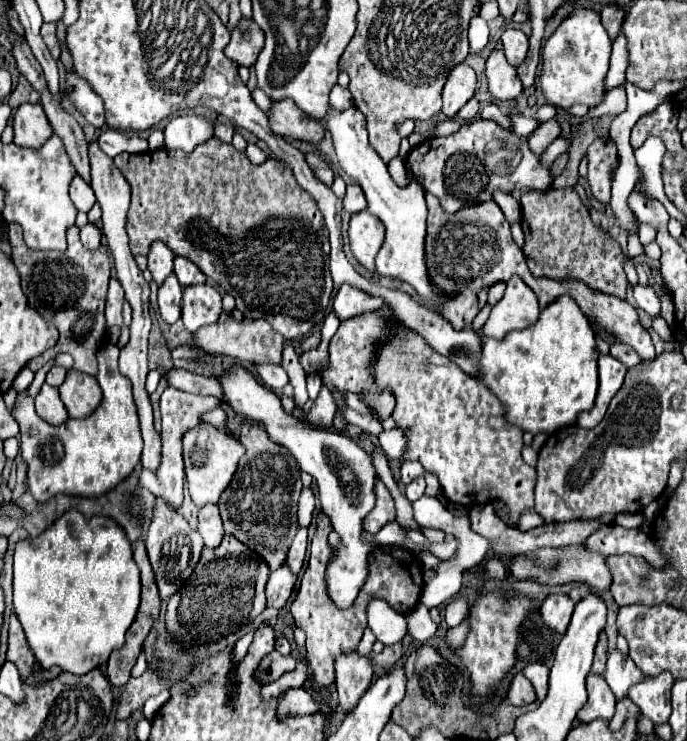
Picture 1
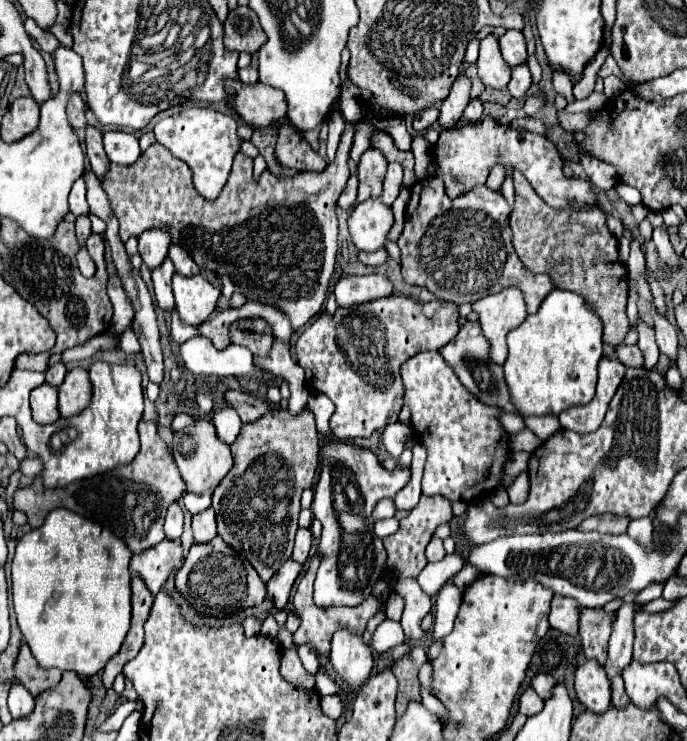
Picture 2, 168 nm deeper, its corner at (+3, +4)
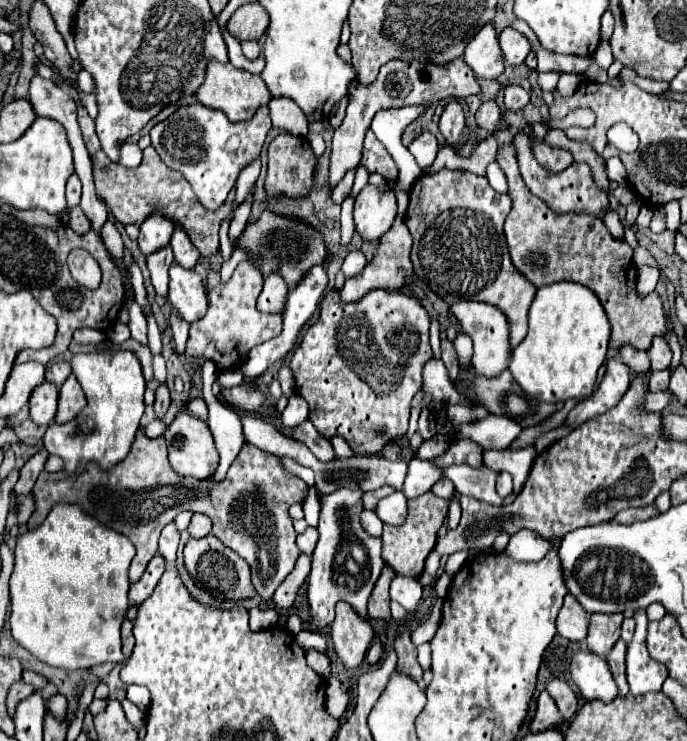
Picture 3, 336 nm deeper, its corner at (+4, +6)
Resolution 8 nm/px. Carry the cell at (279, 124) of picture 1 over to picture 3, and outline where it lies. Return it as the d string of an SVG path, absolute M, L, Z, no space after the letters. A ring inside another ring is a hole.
M210 60L206 66L206 78L194 92L194 98L208 108L222 110L232 122L240 122L250 120L254 116L254 110L258 110L258 106L262 104L268 104L272 96L260 76L254 76L246 70L238 70L232 64L220 64L218 60Z

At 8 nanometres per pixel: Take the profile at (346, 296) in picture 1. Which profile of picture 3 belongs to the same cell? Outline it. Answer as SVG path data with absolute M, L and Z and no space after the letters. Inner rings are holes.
M396 218L392 228L378 240L378 250L374 254L374 258L366 264L366 268L354 276L354 278L346 278L344 288L340 290L340 296L344 302L358 302L358 298L366 296L370 290L376 288L384 288L384 290L400 290L408 284L408 278L414 278L414 270L412 270L412 262L410 262L410 248L412 248L412 236L404 224L402 218Z

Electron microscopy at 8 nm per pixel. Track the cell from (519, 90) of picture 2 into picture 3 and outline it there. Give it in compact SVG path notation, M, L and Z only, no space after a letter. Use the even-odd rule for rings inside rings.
M506 86L504 88L504 106L510 112L522 110L530 102L530 94L522 86Z

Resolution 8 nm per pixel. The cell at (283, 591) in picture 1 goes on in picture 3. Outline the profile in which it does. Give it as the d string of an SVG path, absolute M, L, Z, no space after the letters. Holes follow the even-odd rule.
M300 554L300 558L298 558L298 562L296 562L296 568L288 574L288 578L278 586L278 590L274 592L274 602L276 602L276 606L278 608L282 608L282 610L288 610L292 604L294 604L294 600L296 600L296 596L298 596L298 590L302 588L302 584L304 584L304 580L306 580L306 576L308 576L308 572L310 572L310 556L308 554Z

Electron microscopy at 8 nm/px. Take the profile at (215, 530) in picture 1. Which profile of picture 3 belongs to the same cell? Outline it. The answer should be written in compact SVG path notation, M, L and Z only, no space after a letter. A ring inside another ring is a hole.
M194 514L190 520L190 526L186 530L192 538L202 538L202 536L210 534L210 528L212 528L212 522L204 514Z

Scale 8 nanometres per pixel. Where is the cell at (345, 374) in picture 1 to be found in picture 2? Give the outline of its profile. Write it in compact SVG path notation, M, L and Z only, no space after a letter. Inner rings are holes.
M387 296L367 304L337 308L331 316L321 312L315 322L311 322L295 342L295 354L299 366L305 370L307 388L323 392L335 404L335 412L329 420L331 434L339 440L351 440L357 436L369 438L371 432L385 428L391 422L397 422L401 400L403 400L403 384L399 376L399 364L403 360L415 356L423 350L439 350L459 332L459 306L445 300L417 302L407 296Z

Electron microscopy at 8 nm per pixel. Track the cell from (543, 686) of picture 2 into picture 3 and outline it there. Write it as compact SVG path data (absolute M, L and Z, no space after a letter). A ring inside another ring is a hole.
M552 680L552 682L548 682L546 692L556 700L562 716L566 720L570 720L574 716L574 712L578 710L578 700L576 700L576 694L572 692L572 688L562 680Z

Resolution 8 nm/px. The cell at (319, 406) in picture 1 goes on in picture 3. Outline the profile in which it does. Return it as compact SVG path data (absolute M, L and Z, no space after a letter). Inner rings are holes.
M138 430L136 440L130 448L130 454L110 470L102 470L98 464L88 464L84 468L84 472L72 474L72 476L66 472L54 472L54 474L42 472L38 476L38 482L34 484L34 490L32 490L34 498L36 498L36 512L28 520L28 528L30 530L38 528L44 522L44 518L48 516L48 512L52 510L52 506L58 502L84 506L86 512L90 512L94 518L98 518L98 522L102 522L104 526L110 526L112 530L116 530L124 536L128 536L130 542L134 544L136 556L134 556L132 566L130 566L130 584L134 584L142 578L148 562L154 558L156 548L158 548L158 536L160 536L162 528L166 524L170 524L182 510L202 512L214 522L212 534L216 538L220 538L220 542L224 546L232 548L236 554L240 554L250 564L252 584L254 584L258 596L262 600L272 600L274 590L294 570L296 558L300 556L300 550L296 546L296 532L292 528L288 508L292 504L300 502L306 490L308 490L306 482L302 482L298 478L290 478L274 454L258 450L256 446L250 446L250 444L244 444L238 458L232 462L230 470L226 472L224 480L214 482L212 478L206 478L206 480L198 480L198 478L190 478L190 476L184 478L172 470L172 466L168 462L164 438L160 436L160 438L150 440L150 438L142 436L142 430Z

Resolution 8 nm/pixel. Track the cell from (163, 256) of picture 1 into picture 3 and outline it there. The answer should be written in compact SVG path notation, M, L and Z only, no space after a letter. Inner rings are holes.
M162 212L150 214L140 226L140 236L138 236L140 250L144 254L152 254L154 250L170 242L172 232L174 232L174 222L170 222L170 218L166 218Z

